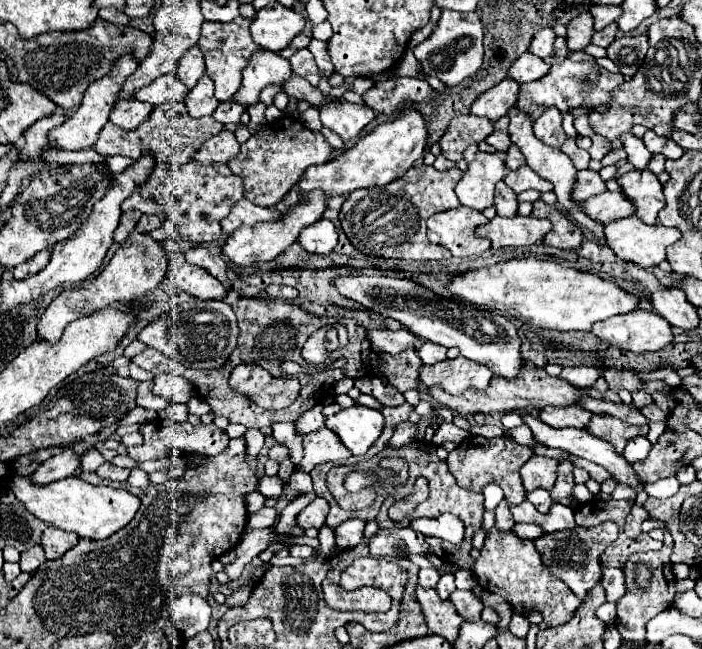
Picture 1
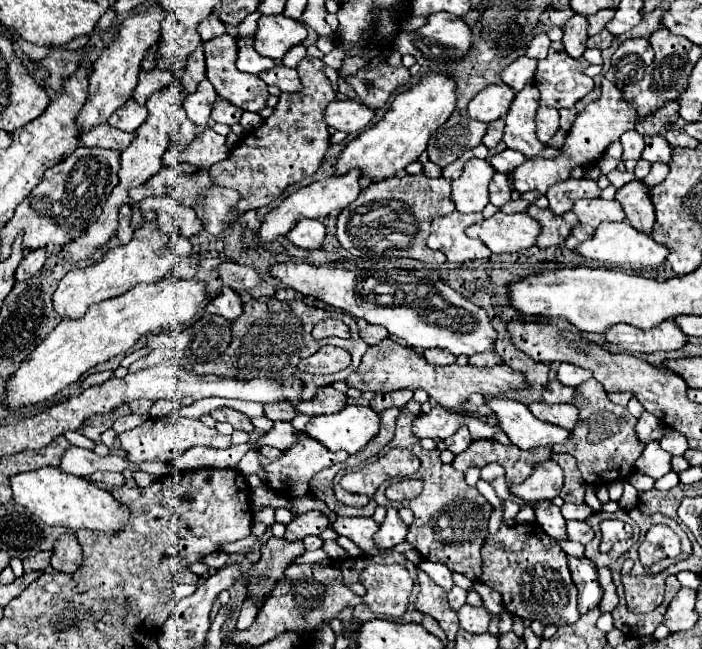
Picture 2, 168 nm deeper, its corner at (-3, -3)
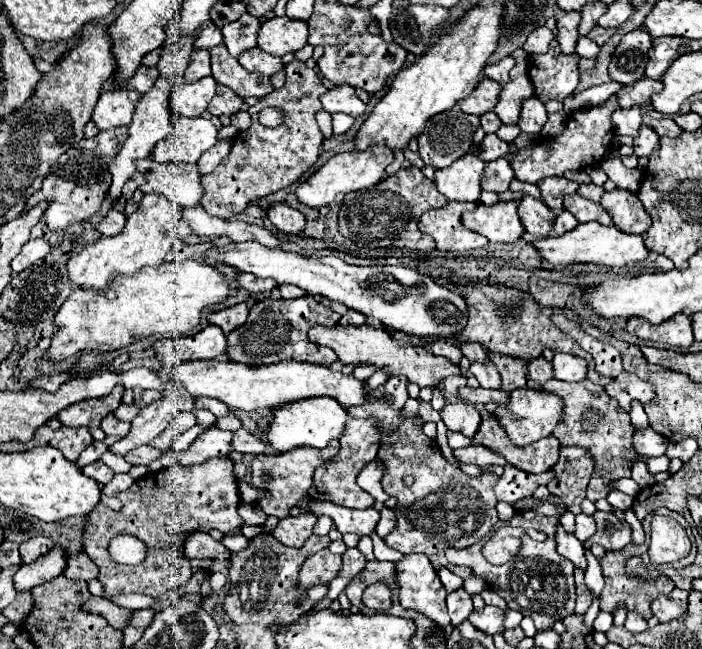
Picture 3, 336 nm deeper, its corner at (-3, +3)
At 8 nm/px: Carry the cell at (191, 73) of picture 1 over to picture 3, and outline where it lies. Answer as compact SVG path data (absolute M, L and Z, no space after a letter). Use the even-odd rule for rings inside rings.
M194 49L190 55L190 65L186 69L184 79L188 83L192 83L192 81L198 81L206 75L210 75L210 53L204 49Z

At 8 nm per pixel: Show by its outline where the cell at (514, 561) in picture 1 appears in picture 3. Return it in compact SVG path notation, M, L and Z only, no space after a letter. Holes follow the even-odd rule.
M536 511L518 513L510 521L506 521L504 525L512 525L512 527L542 529L542 531L546 531L548 539L542 543L532 541L532 539L524 539L524 545L520 547L520 551L504 565L490 565L484 559L484 555L482 555L484 541L478 541L466 549L448 549L446 559L452 565L470 567L476 577L484 579L484 583L508 603L508 609L516 609L522 615L530 615L534 619L536 631L546 631L556 621L562 621L564 617L572 615L574 613L574 601L576 601L574 565L568 559L560 557L560 553L556 551L556 525L558 523L560 521L556 517L546 517L546 515L540 515Z

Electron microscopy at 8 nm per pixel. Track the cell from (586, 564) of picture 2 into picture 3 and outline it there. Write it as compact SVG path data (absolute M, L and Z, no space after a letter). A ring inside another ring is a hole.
M580 569L574 571L574 579L576 579L576 613L586 613L586 609L592 603L592 595L584 585L584 573Z

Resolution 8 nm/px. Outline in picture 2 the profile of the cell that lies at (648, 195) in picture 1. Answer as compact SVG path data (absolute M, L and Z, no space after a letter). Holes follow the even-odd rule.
M630 181L624 187L618 189L616 201L624 207L624 213L630 221L630 225L642 233L652 233L654 225L654 207L652 199L648 199L648 185L644 181Z

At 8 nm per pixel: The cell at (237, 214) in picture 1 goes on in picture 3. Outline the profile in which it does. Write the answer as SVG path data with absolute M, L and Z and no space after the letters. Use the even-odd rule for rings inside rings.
M152 159L136 161L136 169L146 177L146 183L140 185L144 193L164 193L178 207L194 207L200 203L202 175L196 165L176 163L176 169L170 171L170 163L154 163Z

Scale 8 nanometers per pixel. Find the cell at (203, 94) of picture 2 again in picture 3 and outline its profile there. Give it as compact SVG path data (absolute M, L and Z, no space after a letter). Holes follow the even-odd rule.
M204 77L194 83L180 83L172 89L170 107L176 115L200 117L206 111L208 101L214 97L216 81L212 77Z

